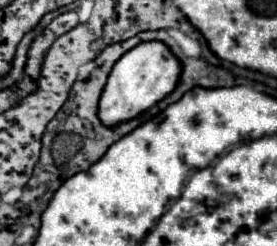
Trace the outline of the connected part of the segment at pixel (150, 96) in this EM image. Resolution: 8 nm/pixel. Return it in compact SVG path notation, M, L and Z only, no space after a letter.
M161 41L139 43L117 61L117 67L113 67L113 75L109 75L109 83L105 85L105 91L99 99L97 117L101 119L101 123L105 123L105 127L115 127L137 117L139 113L159 103L165 95L169 95L175 89L179 75L181 63L167 45L163 45Z

